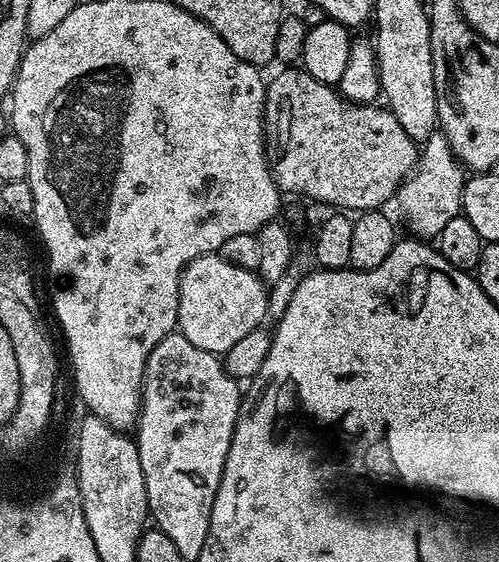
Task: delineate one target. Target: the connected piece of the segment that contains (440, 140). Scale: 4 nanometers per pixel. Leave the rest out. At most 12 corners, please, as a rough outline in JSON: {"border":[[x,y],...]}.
{"border":[[431,135],[394,204],[413,236],[435,240],[461,214],[465,168]]}

